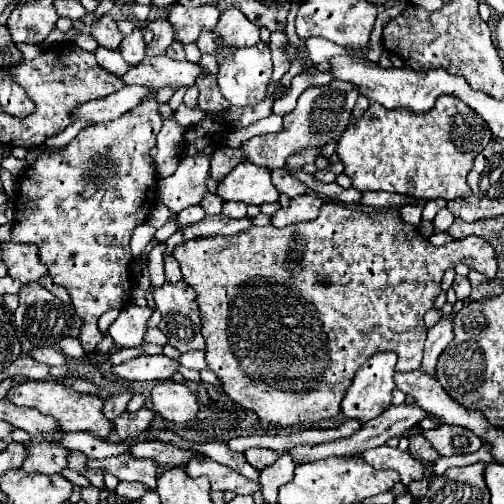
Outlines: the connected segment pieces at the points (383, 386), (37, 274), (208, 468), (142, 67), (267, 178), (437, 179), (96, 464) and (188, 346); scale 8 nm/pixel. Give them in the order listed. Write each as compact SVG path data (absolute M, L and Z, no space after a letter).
M377 352L355 372L355 378L341 402L341 412L347 418L359 420L361 424L365 424L365 422L377 418L381 412L385 412L391 406L391 392L395 388L395 382L393 382L395 362L397 362L395 352Z
M1 244L1 260L9 268L9 276L21 280L23 284L37 282L47 274L47 266L39 262L37 246L31 244Z
M211 458L205 460L191 460L191 464L187 464L185 472L193 478L197 476L207 476L211 480L211 490L231 490L235 494L255 494L261 490L259 482L251 482L245 476L241 476L239 472L235 472L229 466L223 466Z
M159 56L143 60L141 64L129 68L129 72L123 76L123 82L159 90L165 86L171 88L195 86L195 80L199 76L203 76L203 68L199 64L187 60L173 60L169 56Z
M247 160L235 166L227 174L227 178L219 182L217 196L221 196L225 202L233 200L233 202L255 204L255 206L279 200L279 192L271 184L271 172Z
M439 96L433 110L415 114L405 108L387 110L381 104L371 104L367 112L357 120L355 126L349 126L339 144L337 144L337 156L345 162L345 174L353 180L353 188L367 192L367 190L385 190L395 194L405 194L411 198L467 198L471 196L471 188L467 186L465 178L473 168L475 156L489 144L491 130L487 122L475 110L471 110L467 104L463 104L459 98L453 96Z
M125 452L121 456L111 456L105 460L89 460L91 468L101 468L103 472L109 472L117 476L119 480L129 480L129 482L143 482L149 488L157 486L157 474L159 474L159 464L151 458L133 458L131 452Z
M183 280L177 284L165 282L153 292L157 310L163 314L157 326L173 348L179 352L205 350L205 340L201 336L201 316L195 302L195 292Z

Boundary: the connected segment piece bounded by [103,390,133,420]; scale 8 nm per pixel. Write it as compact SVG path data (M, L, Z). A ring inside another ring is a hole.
M123 390L123 392L113 394L113 396L105 402L103 414L105 414L109 420L115 420L119 414L123 414L123 410L127 408L127 402L131 400L131 396L133 396L131 390Z

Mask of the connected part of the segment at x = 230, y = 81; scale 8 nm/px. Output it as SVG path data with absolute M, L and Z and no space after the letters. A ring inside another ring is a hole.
M259 42L257 46L235 50L235 58L219 58L219 88L233 106L253 106L265 100L271 82L271 52Z

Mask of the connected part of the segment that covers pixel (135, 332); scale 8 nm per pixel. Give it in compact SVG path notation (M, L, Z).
M129 304L121 310L119 318L111 324L109 334L115 340L115 344L125 346L125 348L135 348L143 342L145 330L147 330L147 320L151 316L151 310L147 306L137 306Z

